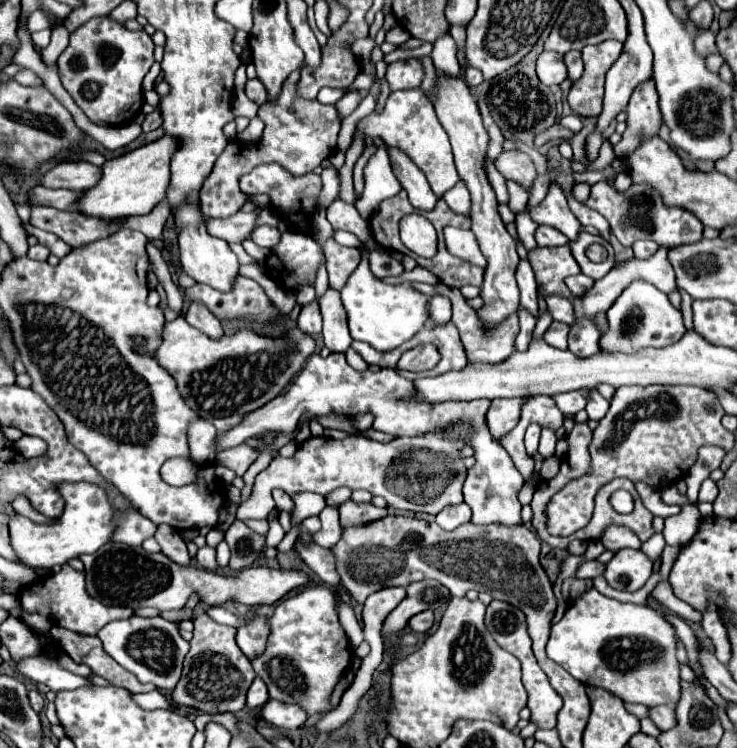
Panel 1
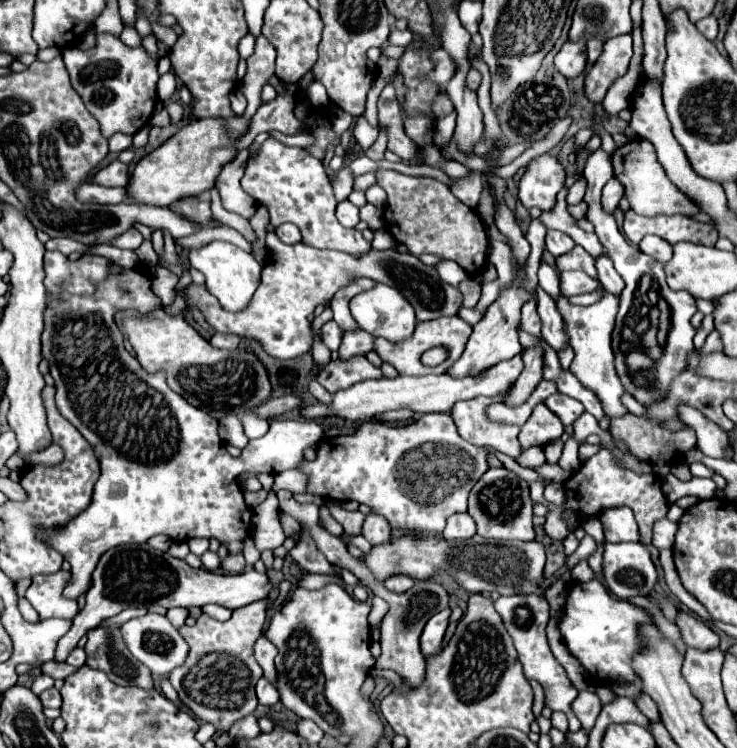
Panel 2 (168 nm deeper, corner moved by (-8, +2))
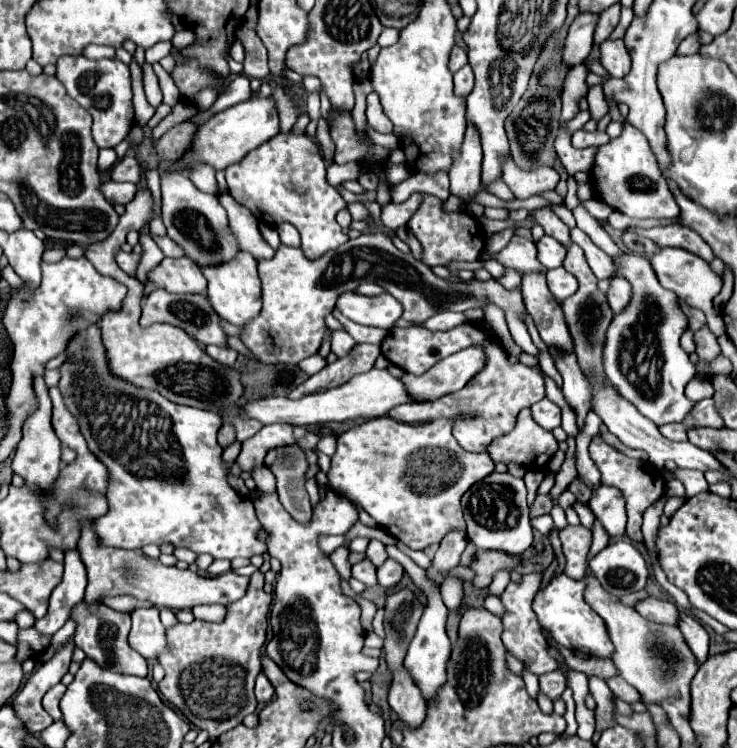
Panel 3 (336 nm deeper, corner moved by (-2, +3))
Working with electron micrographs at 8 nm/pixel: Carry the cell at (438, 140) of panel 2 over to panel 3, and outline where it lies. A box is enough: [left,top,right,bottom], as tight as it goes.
[454,64,474,98]

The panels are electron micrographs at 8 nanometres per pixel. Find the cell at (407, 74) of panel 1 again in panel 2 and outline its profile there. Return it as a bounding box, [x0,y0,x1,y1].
[428,49,456,85]

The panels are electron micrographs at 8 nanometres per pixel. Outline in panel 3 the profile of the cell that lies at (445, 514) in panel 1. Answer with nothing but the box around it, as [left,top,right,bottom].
[428,530,468,584]

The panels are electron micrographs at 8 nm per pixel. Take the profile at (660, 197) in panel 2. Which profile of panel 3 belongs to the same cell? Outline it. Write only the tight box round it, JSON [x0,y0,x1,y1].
[592,124,680,220]

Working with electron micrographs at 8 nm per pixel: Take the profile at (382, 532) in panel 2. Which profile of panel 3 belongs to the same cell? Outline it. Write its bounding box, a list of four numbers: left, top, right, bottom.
[366,540,388,566]

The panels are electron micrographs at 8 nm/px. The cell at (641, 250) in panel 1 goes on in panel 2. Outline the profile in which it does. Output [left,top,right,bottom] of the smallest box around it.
[640,235,672,263]

